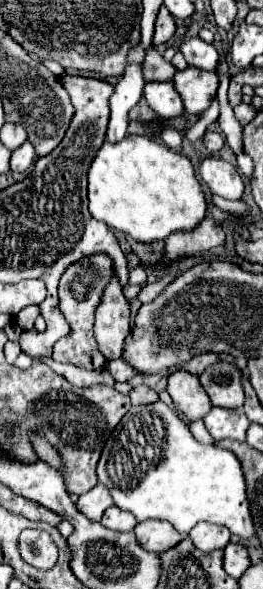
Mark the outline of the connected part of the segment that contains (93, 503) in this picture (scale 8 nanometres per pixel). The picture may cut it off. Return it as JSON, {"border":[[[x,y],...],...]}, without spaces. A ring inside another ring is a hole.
{"border":[[[97,483],[91,491],[87,491],[85,495],[81,495],[79,499],[77,499],[77,503],[75,503],[75,507],[77,507],[77,511],[81,511],[85,517],[89,517],[89,519],[93,519],[93,521],[101,521],[101,517],[103,517],[103,511],[107,509],[107,507],[111,507],[113,505],[113,499],[111,499],[111,495],[109,495],[109,489],[105,487],[105,485],[101,485],[101,483]]]}

